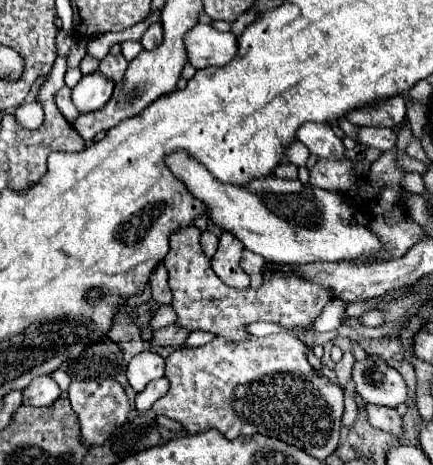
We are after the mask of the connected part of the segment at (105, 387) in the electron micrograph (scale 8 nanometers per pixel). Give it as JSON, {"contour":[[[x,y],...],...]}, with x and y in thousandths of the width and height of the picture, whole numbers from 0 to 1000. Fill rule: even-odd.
{"contour":[[[226,813],[226,817],[194,817],[194,822],[166,822],[157,834],[157,860],[180,890],[185,903],[185,929],[189,929],[189,951],[203,951],[208,959],[217,955],[240,955],[240,946],[277,916],[291,908],[300,865],[286,843],[286,834],[254,813]]]}

